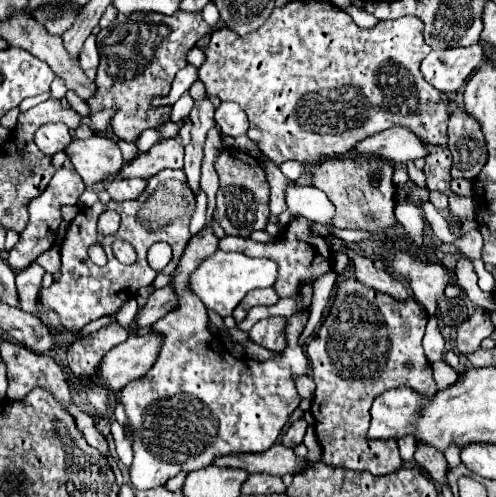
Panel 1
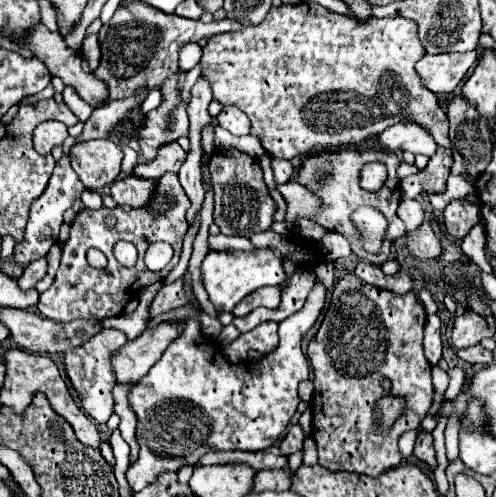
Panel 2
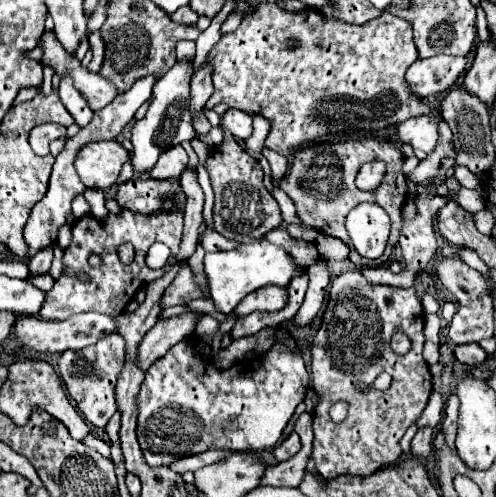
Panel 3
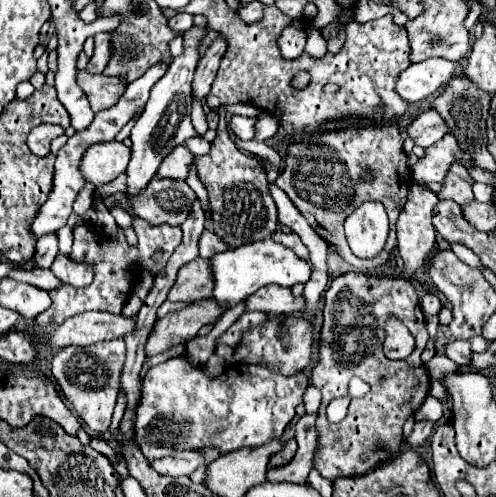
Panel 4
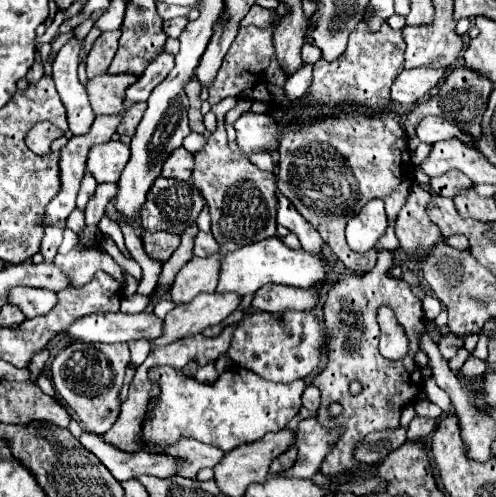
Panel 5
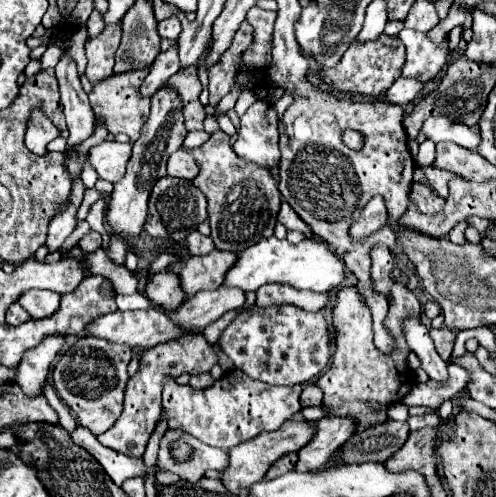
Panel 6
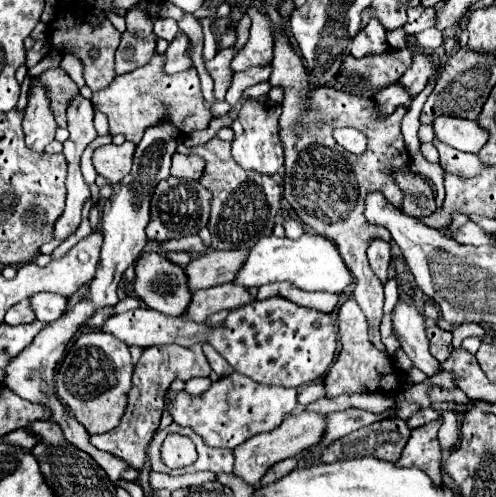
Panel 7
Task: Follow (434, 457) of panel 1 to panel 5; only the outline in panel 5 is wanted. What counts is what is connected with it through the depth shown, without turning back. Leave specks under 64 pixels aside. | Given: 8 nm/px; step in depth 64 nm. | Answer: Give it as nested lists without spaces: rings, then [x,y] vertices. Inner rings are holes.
[[[416,416],[410,426],[408,426],[408,440],[414,438],[424,438],[436,430],[436,420],[434,418],[420,418]]]

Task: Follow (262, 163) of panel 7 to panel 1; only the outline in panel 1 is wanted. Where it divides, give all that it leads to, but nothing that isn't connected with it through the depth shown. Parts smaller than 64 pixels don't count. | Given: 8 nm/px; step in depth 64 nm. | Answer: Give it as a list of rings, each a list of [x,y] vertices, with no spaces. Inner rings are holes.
[[[222,102],[216,110],[216,124],[230,136],[242,136],[248,132],[248,118],[244,110],[234,102]]]

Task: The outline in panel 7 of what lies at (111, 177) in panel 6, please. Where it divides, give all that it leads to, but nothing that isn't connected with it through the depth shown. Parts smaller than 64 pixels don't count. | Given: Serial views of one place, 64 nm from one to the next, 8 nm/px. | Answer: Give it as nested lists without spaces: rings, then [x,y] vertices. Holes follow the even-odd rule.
[[[124,142],[120,146],[106,144],[94,150],[92,162],[100,176],[104,176],[110,184],[118,184],[132,168],[132,156],[136,146],[132,142]]]

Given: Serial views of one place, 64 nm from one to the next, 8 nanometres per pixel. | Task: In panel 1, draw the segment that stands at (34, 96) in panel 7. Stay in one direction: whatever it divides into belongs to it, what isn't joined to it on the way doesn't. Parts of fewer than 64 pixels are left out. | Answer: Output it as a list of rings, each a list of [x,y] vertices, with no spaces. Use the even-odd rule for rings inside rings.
[[[48,122],[36,130],[34,142],[40,152],[44,152],[46,156],[54,156],[58,150],[64,150],[72,142],[72,136],[64,124]]]

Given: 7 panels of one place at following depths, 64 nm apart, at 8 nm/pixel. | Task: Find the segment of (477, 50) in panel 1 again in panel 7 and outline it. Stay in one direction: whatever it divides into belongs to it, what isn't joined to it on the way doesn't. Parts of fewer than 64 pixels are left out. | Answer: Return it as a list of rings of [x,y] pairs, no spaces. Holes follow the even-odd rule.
[[[394,82],[382,90],[378,90],[374,96],[372,96],[374,104],[376,104],[376,110],[378,110],[378,116],[388,116],[392,114],[398,106],[404,106],[408,104],[410,96],[408,92],[402,88],[402,84]]]

